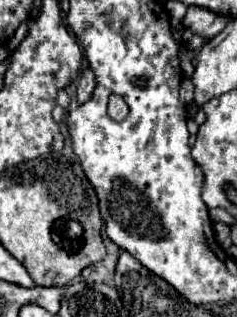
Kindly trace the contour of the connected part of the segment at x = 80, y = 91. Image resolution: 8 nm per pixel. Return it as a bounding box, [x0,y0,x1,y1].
[77,68,95,104]

